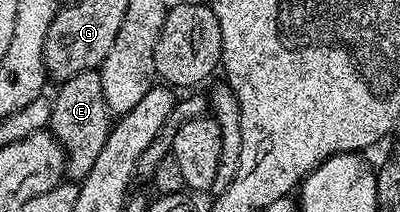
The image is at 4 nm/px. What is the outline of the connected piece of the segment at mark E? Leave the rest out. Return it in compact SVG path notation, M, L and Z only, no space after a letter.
M89 69L80 75L72 75L57 86L48 129L66 154L65 176L69 180L81 182L88 171L92 171L92 163L96 163L108 139L111 124L112 114L104 99L101 72Z

